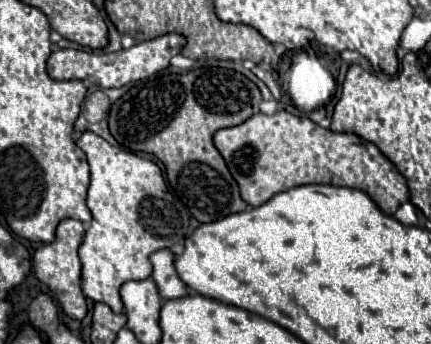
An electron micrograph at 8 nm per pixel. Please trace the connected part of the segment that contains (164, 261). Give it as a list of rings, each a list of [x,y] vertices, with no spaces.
[[[169,249],[155,251],[153,255],[149,255],[149,259],[151,259],[151,263],[153,263],[151,279],[155,281],[161,299],[177,299],[177,297],[181,297],[181,295],[187,295],[185,283],[183,283],[183,281],[179,279],[179,275],[175,273],[173,253],[171,253]]]

